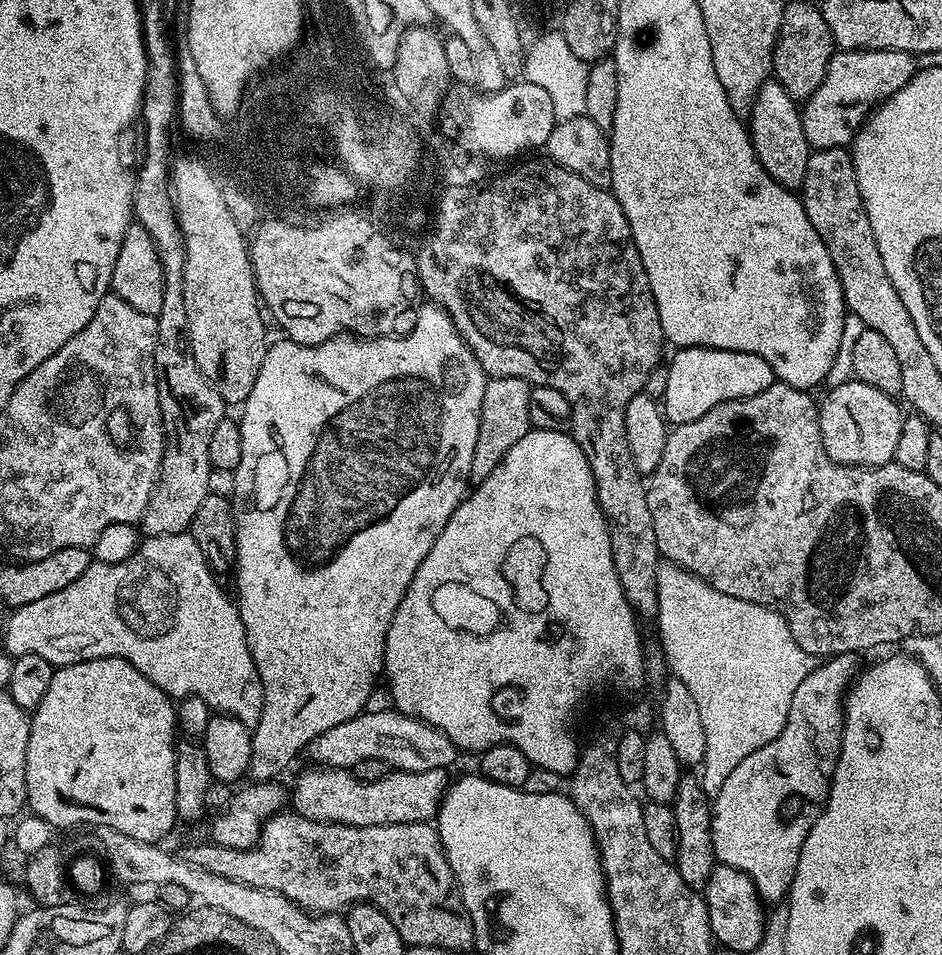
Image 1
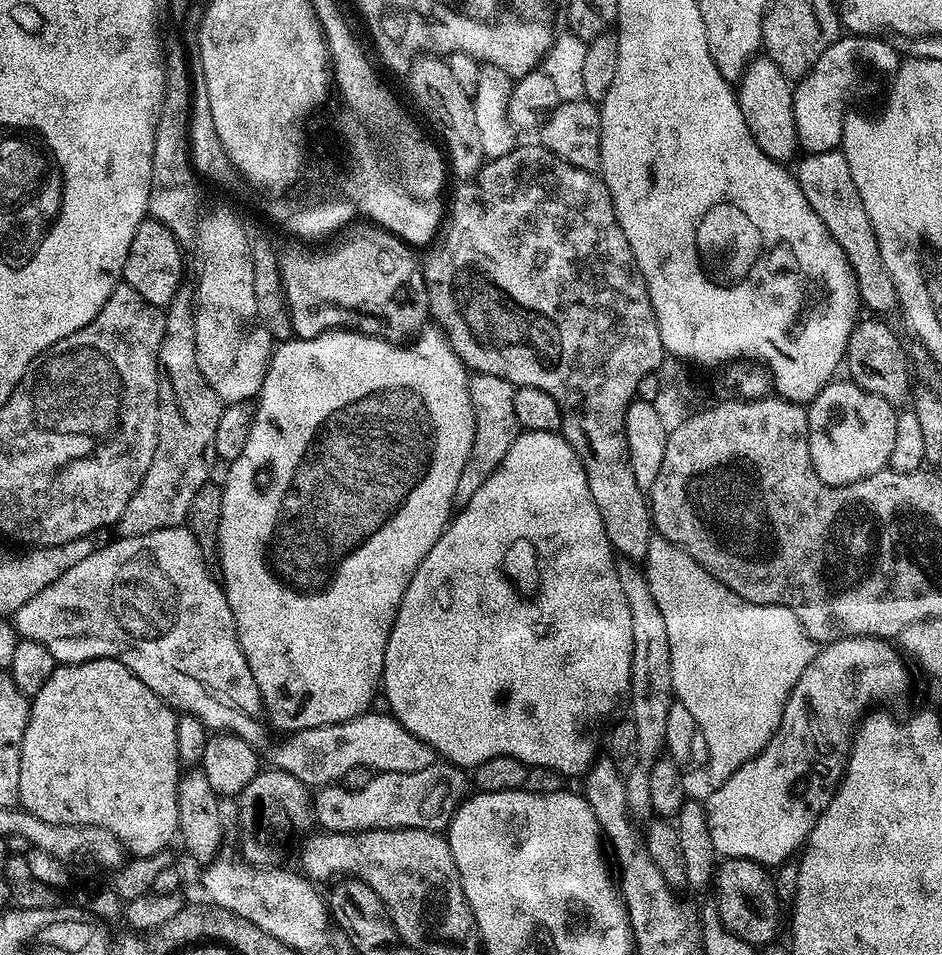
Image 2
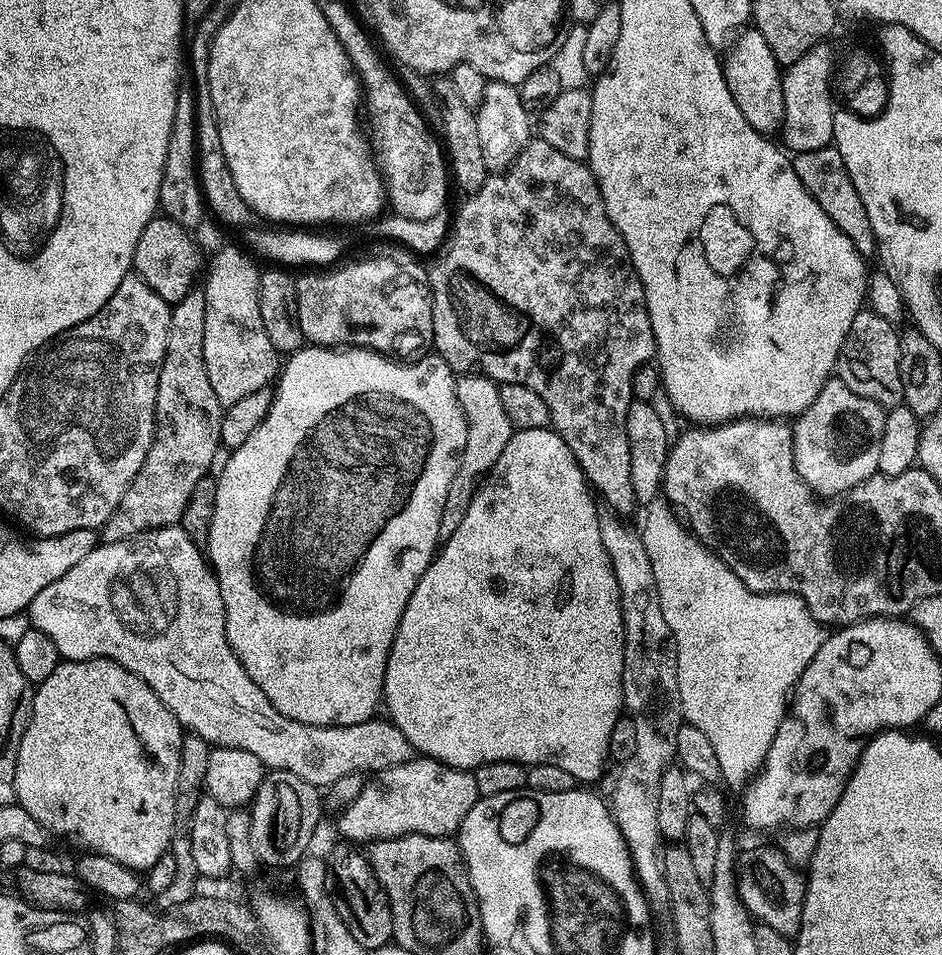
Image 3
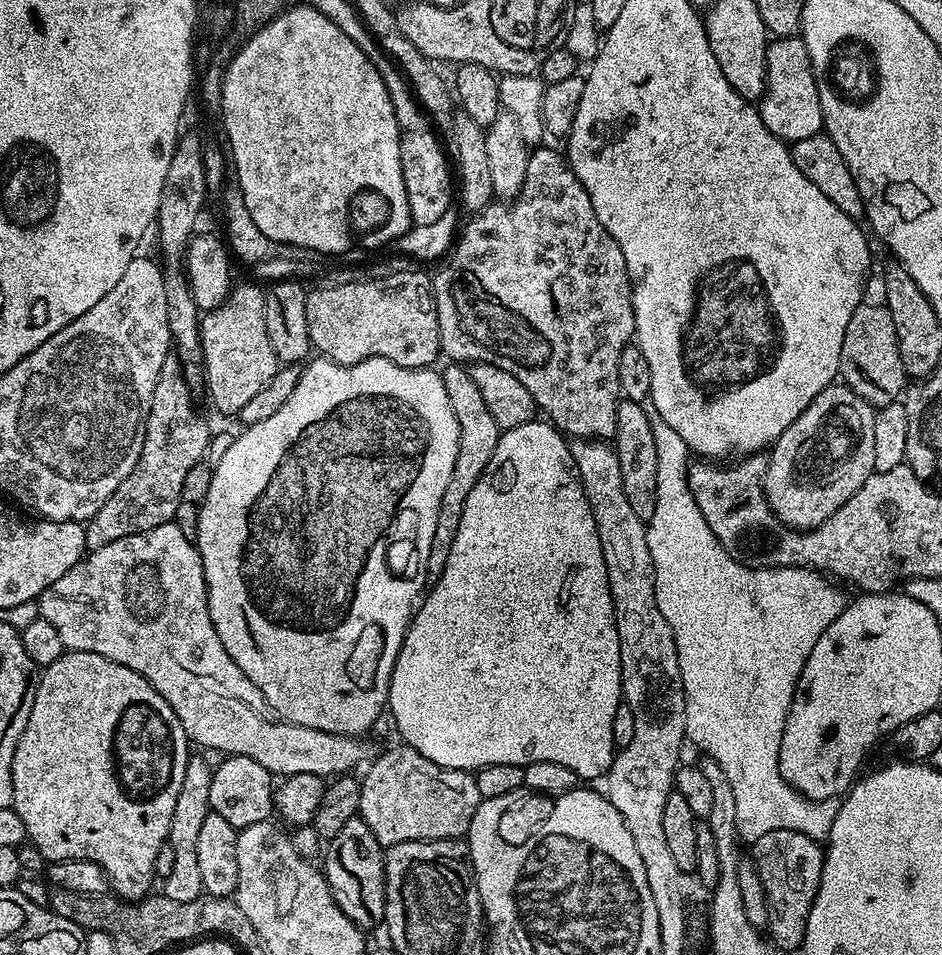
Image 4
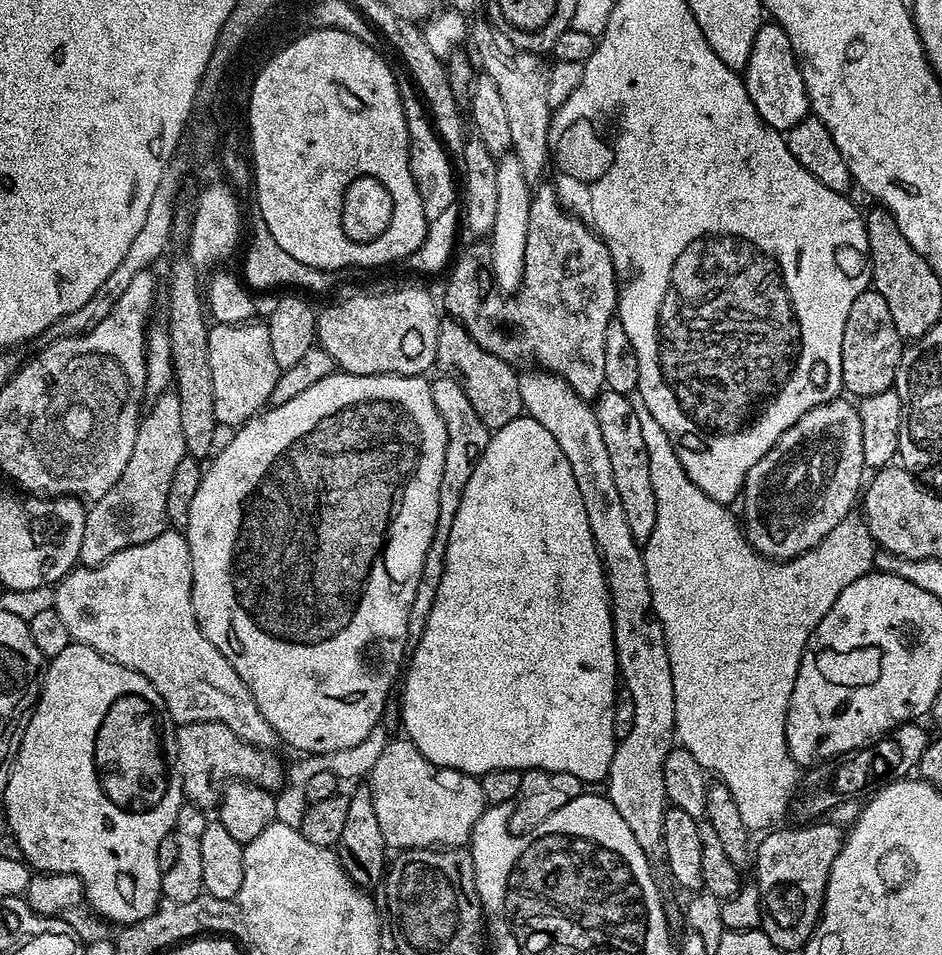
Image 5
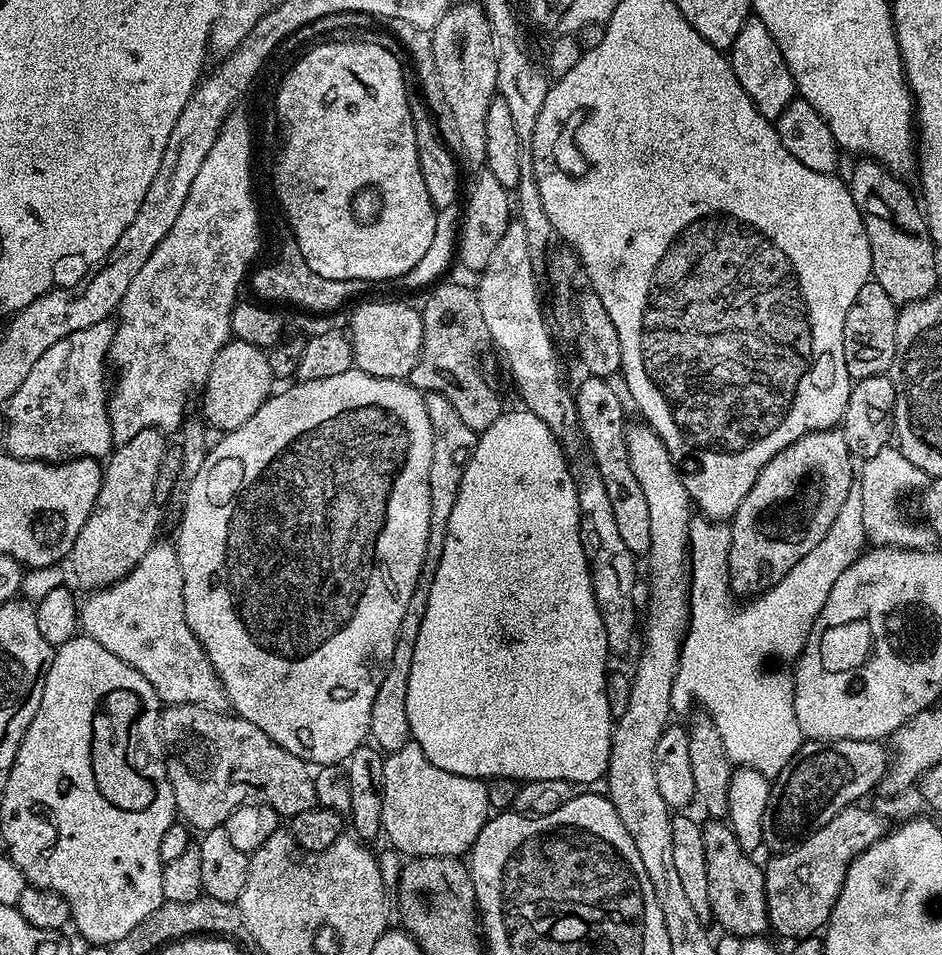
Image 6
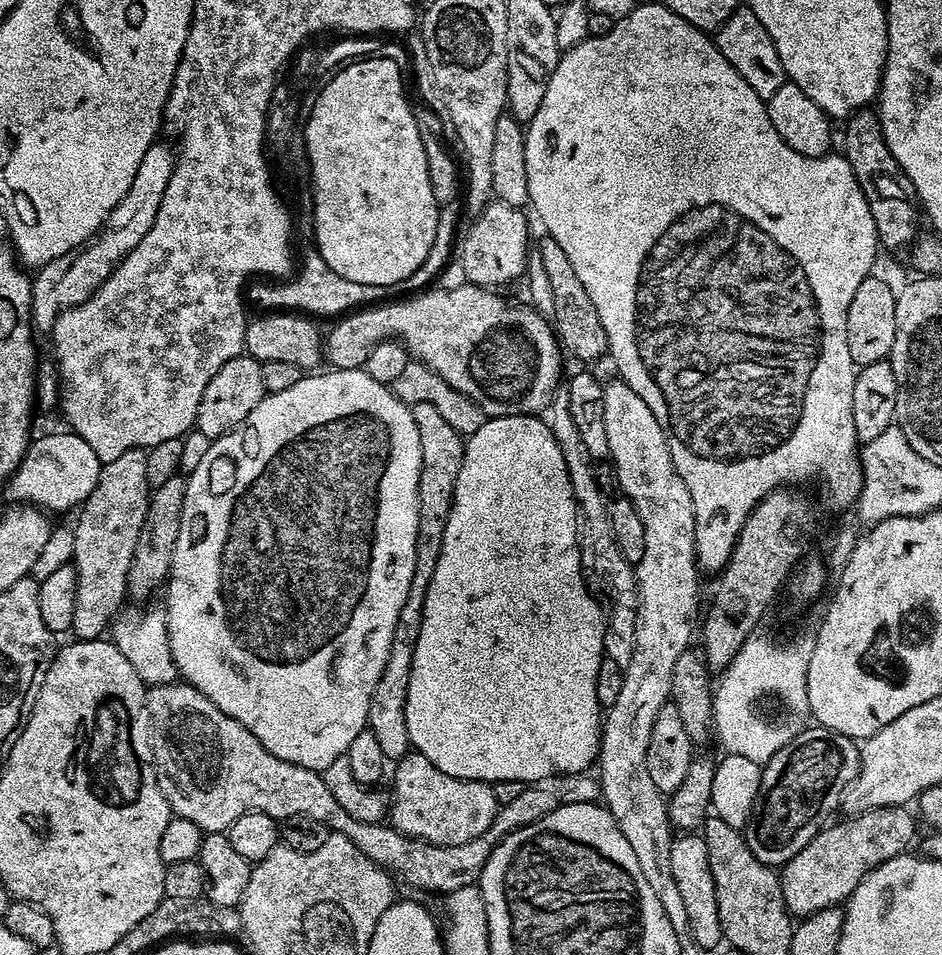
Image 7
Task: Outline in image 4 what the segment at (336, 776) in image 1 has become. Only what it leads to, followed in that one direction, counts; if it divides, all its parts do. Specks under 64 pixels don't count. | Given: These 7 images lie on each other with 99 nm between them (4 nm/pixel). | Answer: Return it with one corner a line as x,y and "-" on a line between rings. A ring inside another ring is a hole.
400,742
397,745
397,748
386,749
376,761
373,759
367,765
367,768
369,767
368,773
362,776
360,780
360,810
358,815
364,819
366,826
370,826
370,830
374,830
374,838
378,838
380,844
391,846
401,844
402,842
410,842
411,840
455,840
457,838
467,837
468,827
481,801
475,775
471,771
462,768
443,768
442,766
438,766
434,762
430,762
430,758
418,754
418,750
414,750
409,744

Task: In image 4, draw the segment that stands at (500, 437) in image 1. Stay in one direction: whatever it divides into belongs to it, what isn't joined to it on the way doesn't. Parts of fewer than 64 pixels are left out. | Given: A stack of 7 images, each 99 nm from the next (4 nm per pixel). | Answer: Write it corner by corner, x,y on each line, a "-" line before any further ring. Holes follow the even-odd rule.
448,362
442,368
440,377
446,386
446,398
450,398
450,410
454,410
454,418
458,418
458,458
454,458
454,471
450,474
450,482
442,493
442,506
438,506
438,526
434,526
434,542
430,542
430,558
428,559
428,579
436,581
446,570
446,558
450,558
450,546
454,546
454,534
458,534
458,522
462,522
462,510
466,510
466,497
474,490
474,482
486,470
490,458
494,458
494,446
498,446
501,429
494,422
494,414
486,410
486,402
474,386
471,371
463,363

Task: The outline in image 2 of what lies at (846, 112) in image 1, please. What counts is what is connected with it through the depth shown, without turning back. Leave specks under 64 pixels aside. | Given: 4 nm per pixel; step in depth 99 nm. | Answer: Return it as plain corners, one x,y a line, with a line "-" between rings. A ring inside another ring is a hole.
855,34
841,35
840,39
833,42
814,62
814,66
801,80
795,81
792,90
794,102
794,122
796,123
796,143
805,153
809,152
834,152
840,147
842,138
842,122
846,105
844,99
852,88
852,67
865,60
869,65
878,64
900,67
901,55
880,40
879,35
857,36

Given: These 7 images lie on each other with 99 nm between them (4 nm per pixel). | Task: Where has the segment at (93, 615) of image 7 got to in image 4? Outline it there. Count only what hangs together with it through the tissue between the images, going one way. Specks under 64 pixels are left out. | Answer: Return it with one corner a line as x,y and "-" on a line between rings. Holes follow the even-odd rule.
168,355
162,366
162,374
158,378
158,386
154,386
154,402
146,422
146,438
142,442
142,454
138,454
138,462
130,474
126,474
126,482
106,498
106,506
98,510
92,519
87,521
86,549
101,548
118,538
133,536
139,532
154,530
154,526
173,523
176,519
178,502
182,498
182,481
193,466
205,459
204,451
208,448
208,424
196,413
196,404
192,401
193,389
188,387
186,378
180,370
180,362
175,355

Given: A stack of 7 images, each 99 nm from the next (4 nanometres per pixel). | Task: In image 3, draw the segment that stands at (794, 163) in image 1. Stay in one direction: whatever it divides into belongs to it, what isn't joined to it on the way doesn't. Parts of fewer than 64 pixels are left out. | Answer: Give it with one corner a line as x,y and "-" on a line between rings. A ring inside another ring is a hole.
754,26
745,27
727,48
728,53
723,53
722,56
722,67
730,98
734,98
734,106
742,110
742,118
746,118
746,122
750,122
756,132
779,133
784,121
782,65
774,58
774,50
766,46
766,38
762,38
762,34

